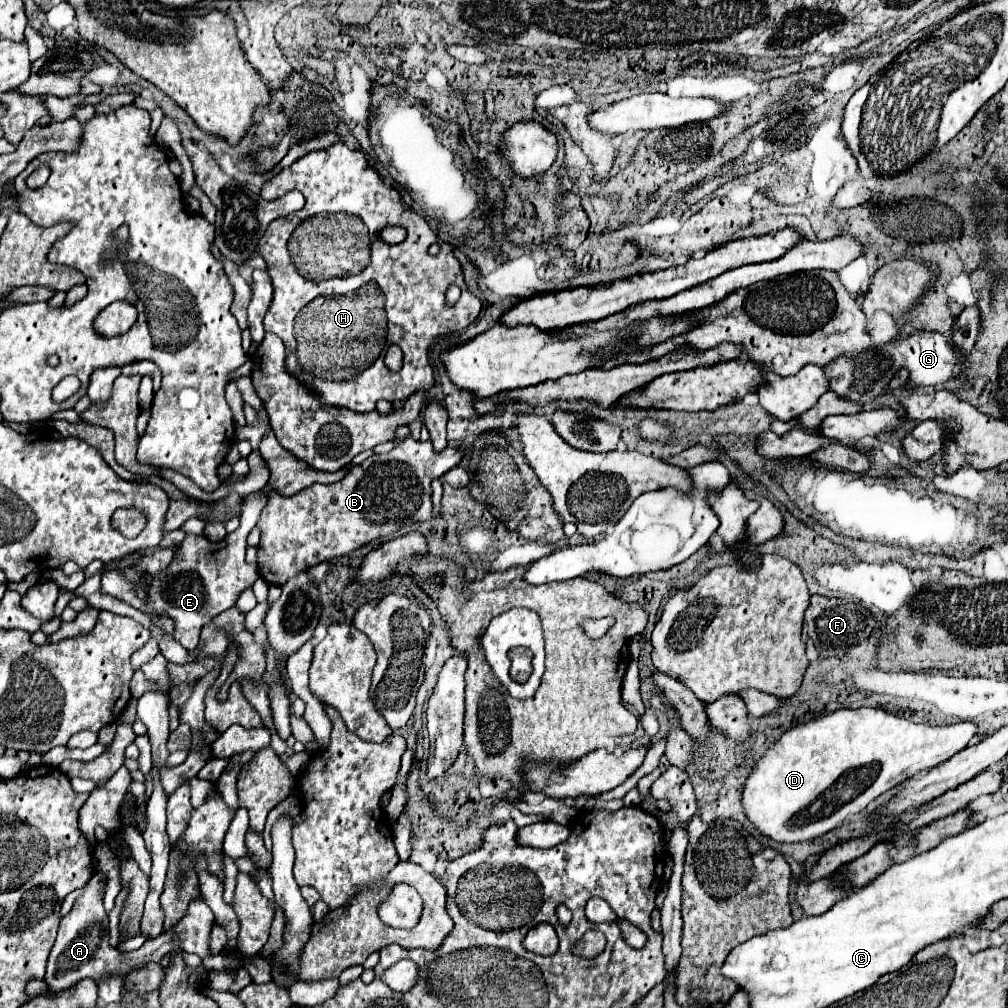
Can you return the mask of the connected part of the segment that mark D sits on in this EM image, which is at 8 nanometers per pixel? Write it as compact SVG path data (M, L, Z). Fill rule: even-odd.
M858 708L858 710L836 710L832 714L814 718L806 724L794 726L786 734L782 734L772 748L760 758L754 766L752 774L744 784L744 814L750 822L758 826L758 830L776 840L776 842L802 842L822 836L834 828L838 828L844 820L864 810L874 798L882 792L898 786L912 774L924 768L934 768L944 760L952 758L956 752L964 750L972 738L978 734L978 726L974 722L958 722L950 726L930 726L930 724L914 724L906 718L898 718L880 708ZM864 768L864 790L856 794L856 798L846 804L828 804L828 798L822 796L838 782L838 778L846 772L858 772Z

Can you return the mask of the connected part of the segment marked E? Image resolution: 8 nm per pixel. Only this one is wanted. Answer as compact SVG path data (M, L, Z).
M264 490L252 494L240 514L238 530L226 534L224 540L212 542L206 536L188 534L180 542L180 552L168 570L148 578L148 596L150 604L144 606L146 612L164 612L176 620L176 640L186 648L194 650L200 642L200 630L204 624L212 622L220 612L234 606L238 592L250 588L258 578L258 568L244 560L246 554L246 536L256 526L262 508L266 506Z

